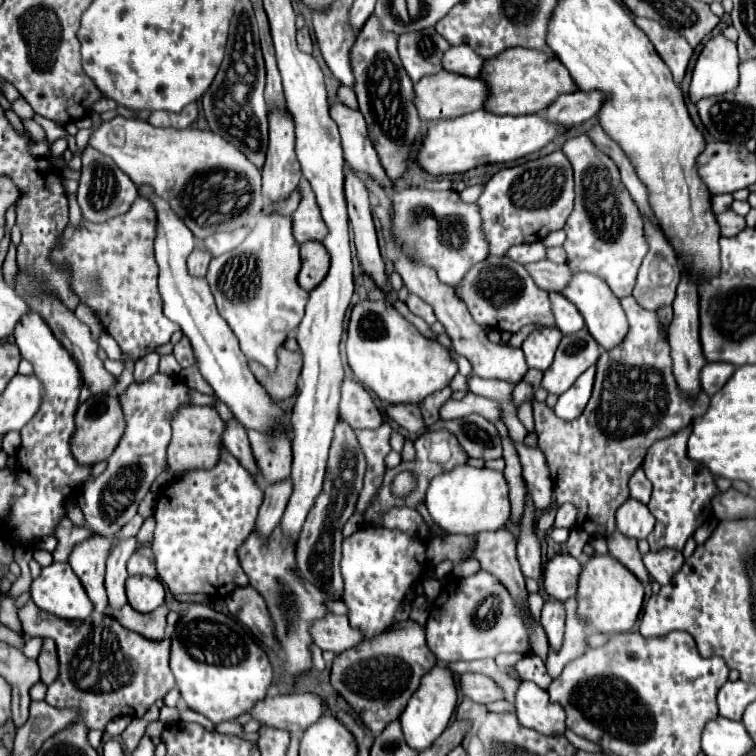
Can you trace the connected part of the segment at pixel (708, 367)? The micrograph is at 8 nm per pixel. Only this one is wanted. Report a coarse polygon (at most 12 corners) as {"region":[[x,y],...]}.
{"region":[[706,363],[700,381],[712,397],[734,373],[730,363]]}

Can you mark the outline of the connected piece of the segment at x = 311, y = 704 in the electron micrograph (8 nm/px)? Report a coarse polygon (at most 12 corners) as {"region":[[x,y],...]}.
{"region":[[316,693],[276,695],[256,703],[262,725],[300,737],[326,713]]}

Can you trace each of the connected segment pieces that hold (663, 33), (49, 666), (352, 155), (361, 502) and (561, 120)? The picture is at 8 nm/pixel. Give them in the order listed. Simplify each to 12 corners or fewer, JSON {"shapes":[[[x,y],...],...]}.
{"shapes":[[[652,19],[634,23],[648,35],[656,53],[682,83],[690,43]],[[44,639],[38,667],[40,681],[58,677],[58,653],[52,639]],[[334,101],[346,163],[392,191],[362,113]],[[388,423],[356,431],[368,471],[356,511],[364,513],[382,485],[390,453]],[[576,91],[558,97],[544,117],[564,129],[592,119],[604,95]]]}

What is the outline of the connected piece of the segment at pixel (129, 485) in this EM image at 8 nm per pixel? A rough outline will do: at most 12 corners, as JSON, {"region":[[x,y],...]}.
{"region":[[134,381],[124,437],[78,497],[104,537],[136,515],[164,471],[170,421],[190,387]]}

